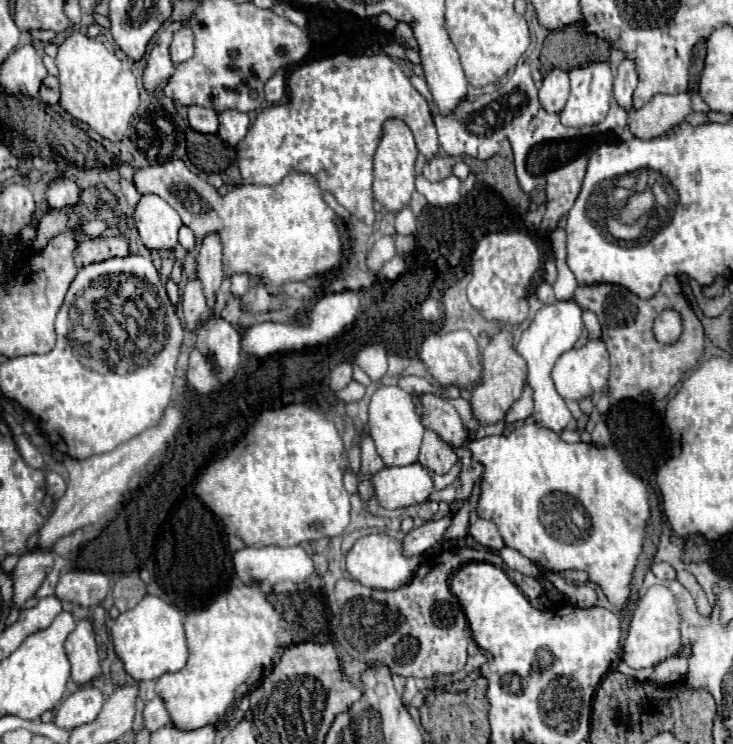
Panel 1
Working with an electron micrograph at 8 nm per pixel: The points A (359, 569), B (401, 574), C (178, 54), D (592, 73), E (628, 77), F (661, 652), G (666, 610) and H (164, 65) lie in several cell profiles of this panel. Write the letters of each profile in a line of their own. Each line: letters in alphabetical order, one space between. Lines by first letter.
A B
C
D
E
F G
H

